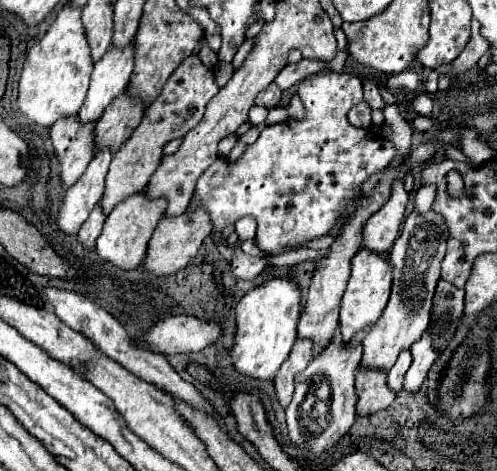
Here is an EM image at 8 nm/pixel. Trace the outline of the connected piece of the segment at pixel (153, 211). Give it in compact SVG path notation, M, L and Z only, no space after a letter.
M139 192L131 198L127 198L125 202L117 204L115 210L107 216L103 232L101 232L101 236L97 238L97 244L95 244L99 258L103 258L105 262L113 262L121 270L137 268L145 260L147 242L149 242L157 222L161 220L163 212L165 212L165 200L147 200L143 196L143 192Z

